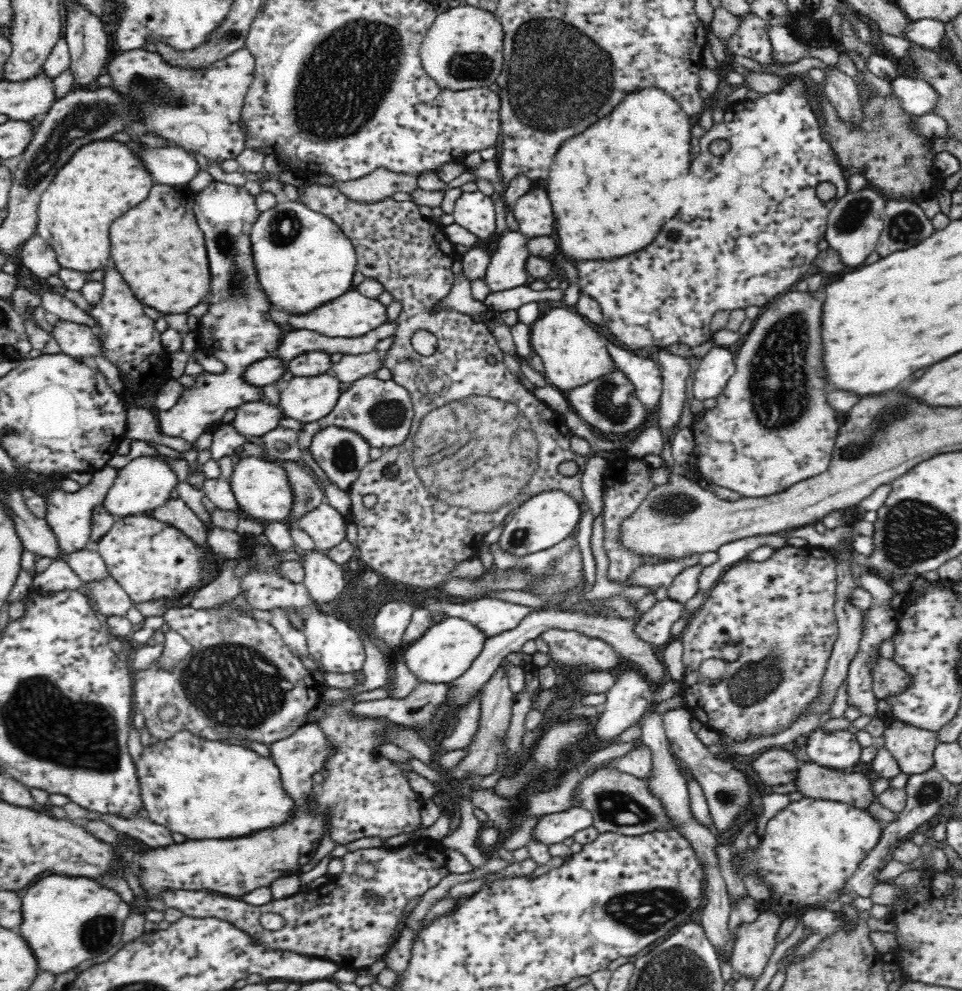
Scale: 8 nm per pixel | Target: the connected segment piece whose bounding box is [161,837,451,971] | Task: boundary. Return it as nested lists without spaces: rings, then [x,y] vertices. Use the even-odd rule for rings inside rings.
[[[421,837],[404,844],[399,849],[366,848],[355,852],[346,853],[343,856],[343,871],[335,878],[327,880],[320,888],[306,893],[274,899],[264,906],[252,906],[239,898],[220,895],[219,893],[206,892],[204,890],[164,889],[161,898],[169,908],[179,910],[183,915],[192,918],[217,918],[222,922],[233,924],[238,930],[243,930],[258,946],[266,950],[287,950],[304,956],[319,957],[339,965],[346,970],[367,970],[376,962],[384,961],[393,944],[397,940],[394,932],[398,930],[402,916],[408,908],[408,904],[414,898],[421,898],[433,886],[436,886],[442,878],[450,874],[448,867],[446,847],[441,840]],[[264,912],[281,914],[286,925],[277,931],[264,929],[260,923],[260,916]]]

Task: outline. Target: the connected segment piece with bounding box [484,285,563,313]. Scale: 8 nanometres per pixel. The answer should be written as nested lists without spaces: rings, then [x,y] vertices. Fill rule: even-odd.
[[[528,285],[518,286],[510,290],[496,291],[490,293],[484,300],[490,311],[500,313],[509,310],[517,310],[527,302],[538,302],[539,300],[559,300],[562,299],[563,290],[542,289],[532,290]]]

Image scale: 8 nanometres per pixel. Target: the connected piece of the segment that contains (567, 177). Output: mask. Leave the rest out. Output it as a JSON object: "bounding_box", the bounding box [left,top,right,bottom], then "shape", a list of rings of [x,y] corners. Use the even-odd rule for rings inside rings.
{"bounding_box":[546,87,694,260],"shape":[[[644,87],[634,89],[630,94],[626,94],[622,98],[622,102],[608,116],[604,116],[602,120],[598,120],[596,124],[592,124],[586,132],[567,138],[556,151],[554,163],[550,168],[549,176],[546,180],[546,191],[550,194],[550,200],[552,200],[552,206],[554,206],[554,214],[556,214],[560,248],[568,256],[574,256],[578,260],[592,260],[592,258],[613,259],[624,256],[624,254],[636,252],[636,250],[642,250],[644,246],[648,246],[656,238],[656,234],[660,232],[660,228],[666,224],[666,220],[674,218],[676,212],[680,210],[680,202],[682,202],[680,192],[664,192],[664,184],[670,186],[670,188],[676,188],[676,182],[682,182],[684,176],[690,174],[690,164],[692,164],[692,158],[690,158],[690,140],[692,140],[692,132],[694,131],[692,128],[694,128],[692,118],[686,114],[682,106],[676,101],[676,98],[673,98],[666,90],[656,87]]]}

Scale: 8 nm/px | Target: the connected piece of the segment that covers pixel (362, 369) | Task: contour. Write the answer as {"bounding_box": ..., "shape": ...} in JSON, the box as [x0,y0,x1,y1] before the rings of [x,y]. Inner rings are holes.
{"bounding_box":[329,350,383,384],"shape":[[[374,350],[358,356],[343,356],[329,372],[336,375],[340,382],[350,384],[359,378],[373,376],[382,367],[383,355],[380,351]]]}

